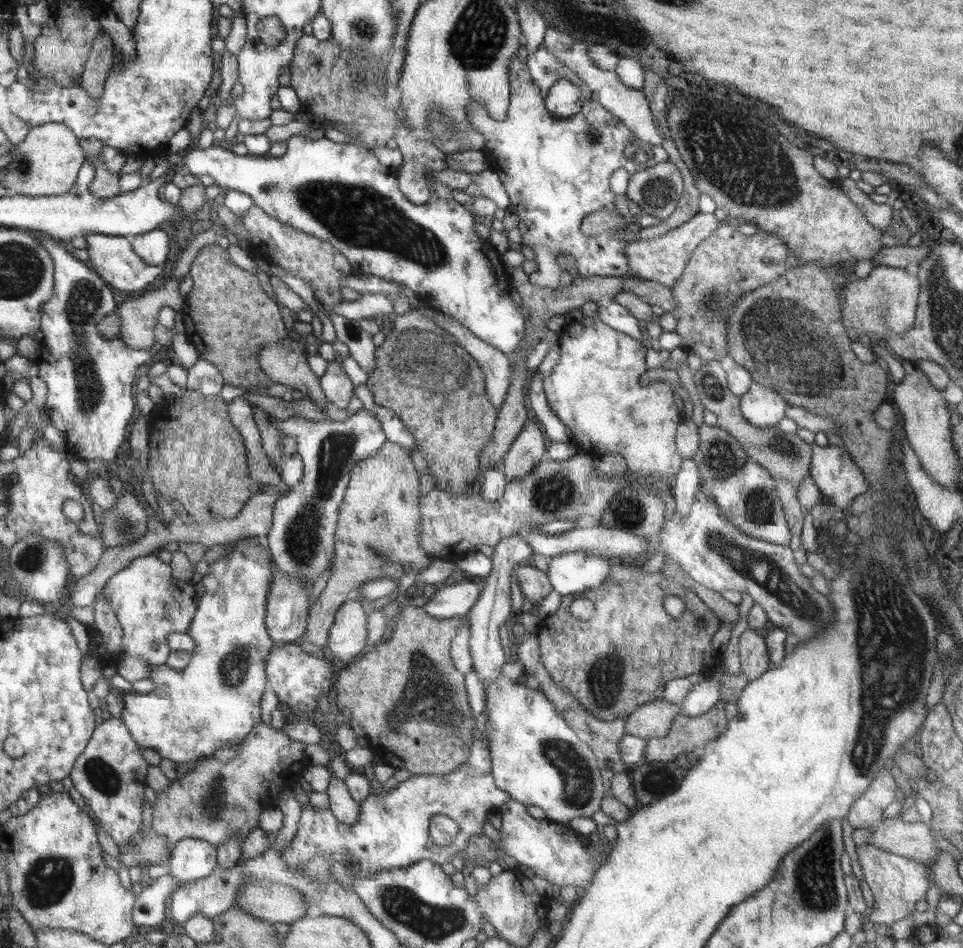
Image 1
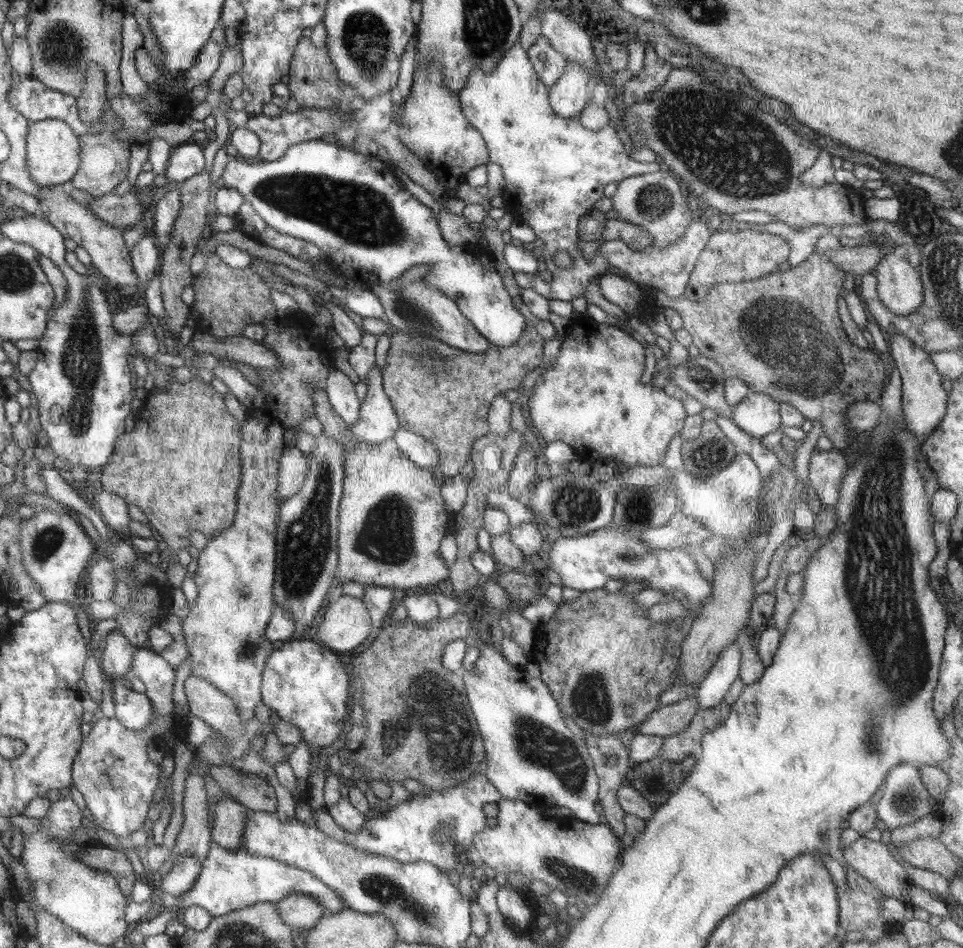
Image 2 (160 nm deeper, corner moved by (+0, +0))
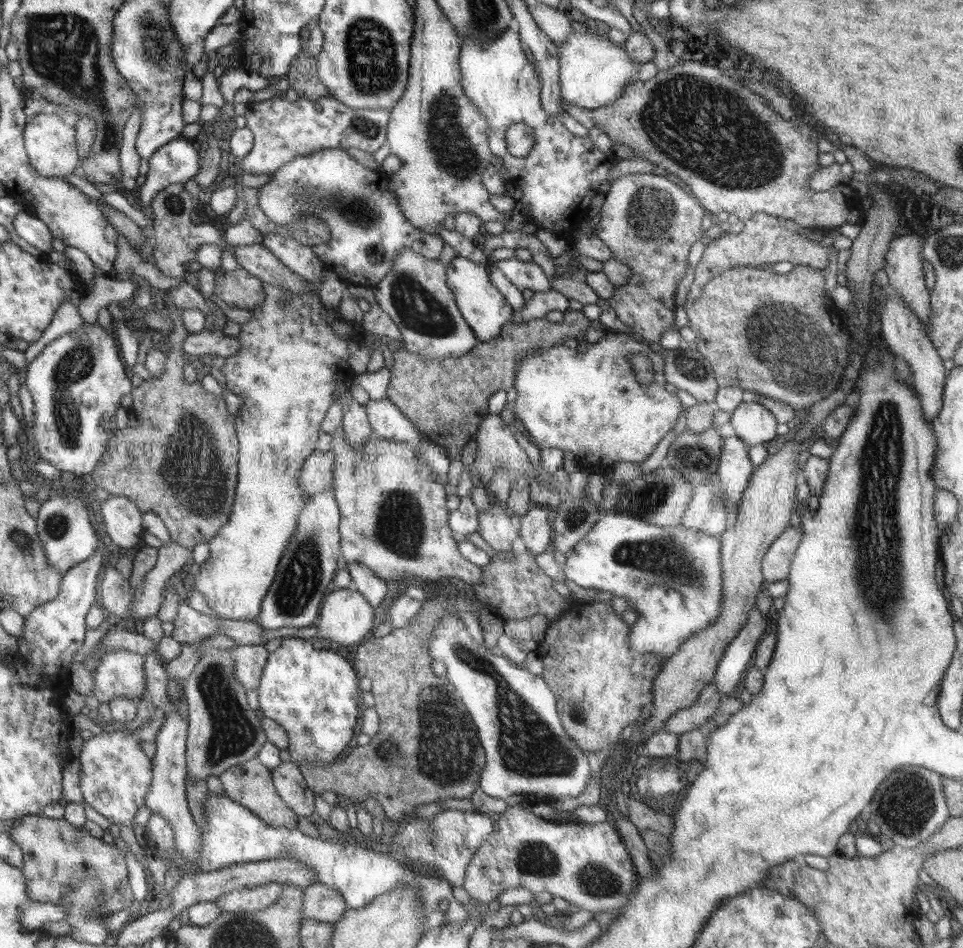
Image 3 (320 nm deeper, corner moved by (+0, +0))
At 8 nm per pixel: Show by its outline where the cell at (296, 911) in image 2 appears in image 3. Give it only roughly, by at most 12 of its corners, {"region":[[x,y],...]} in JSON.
{"region":[[327,884],[303,891],[303,918],[334,924],[348,909]]}

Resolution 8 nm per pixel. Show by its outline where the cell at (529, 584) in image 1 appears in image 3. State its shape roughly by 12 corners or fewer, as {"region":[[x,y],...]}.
{"region":[[496,503],[476,532],[497,553],[512,551],[516,517]]}

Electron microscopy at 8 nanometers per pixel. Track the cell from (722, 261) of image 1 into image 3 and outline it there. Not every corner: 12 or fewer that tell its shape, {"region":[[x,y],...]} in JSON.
{"region":[[756,213],[695,266],[688,301],[732,267],[791,262],[823,269],[828,246]]}

